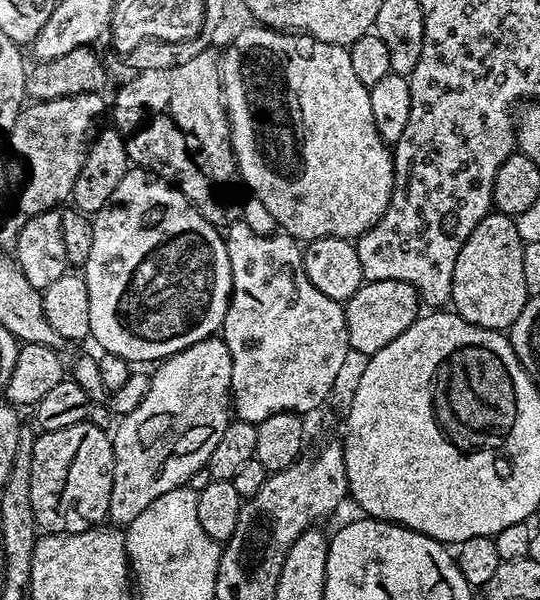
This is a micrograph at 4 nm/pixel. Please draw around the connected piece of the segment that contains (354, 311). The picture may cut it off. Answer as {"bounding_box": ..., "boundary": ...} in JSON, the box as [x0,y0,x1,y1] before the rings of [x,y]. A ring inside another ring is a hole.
{"bounding_box":[344,280,420,356],"boundary":[[[400,280],[363,281],[362,287],[344,304],[351,351],[355,355],[369,356],[392,344],[400,332],[404,332],[418,319],[418,306],[420,307],[418,293],[410,284]]]}

